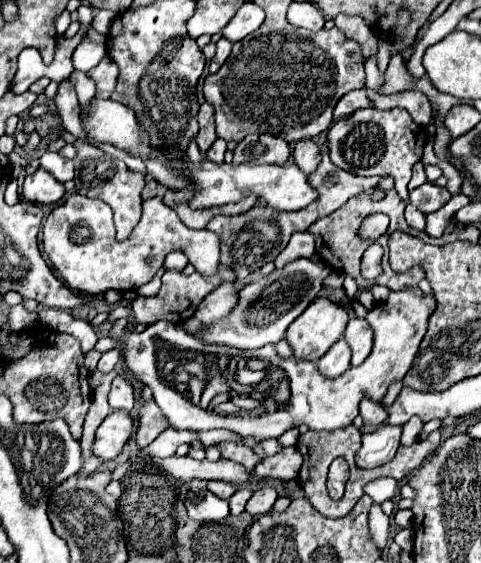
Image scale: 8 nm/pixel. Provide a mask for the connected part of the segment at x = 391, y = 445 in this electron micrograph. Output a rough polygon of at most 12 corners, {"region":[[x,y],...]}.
{"region":[[381,425],[361,437],[355,463],[373,469],[389,463],[401,427]]}

